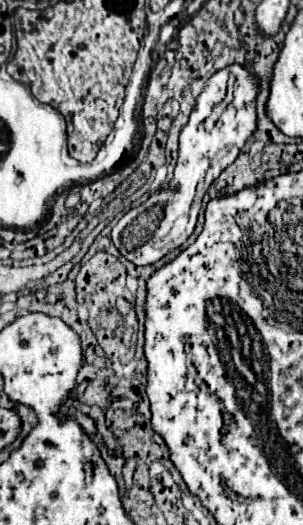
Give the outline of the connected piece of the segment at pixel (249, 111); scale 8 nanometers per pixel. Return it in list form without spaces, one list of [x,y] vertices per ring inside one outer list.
[[[232,65],[228,69],[216,71],[208,81],[204,91],[198,95],[196,105],[190,113],[188,123],[184,125],[184,129],[180,131],[180,147],[178,147],[178,159],[176,159],[176,169],[174,169],[174,177],[168,185],[168,189],[164,189],[162,193],[154,193],[148,199],[148,207],[134,207],[130,209],[112,229],[112,243],[116,245],[116,249],[134,265],[150,265],[156,263],[158,259],[162,259],[168,251],[180,247],[194,231],[196,227],[196,219],[202,207],[202,197],[206,195],[208,187],[212,185],[212,181],[238,157],[240,149],[244,147],[246,139],[254,133],[256,129],[256,95],[258,95],[258,85],[254,81],[254,77],[240,65]]]

